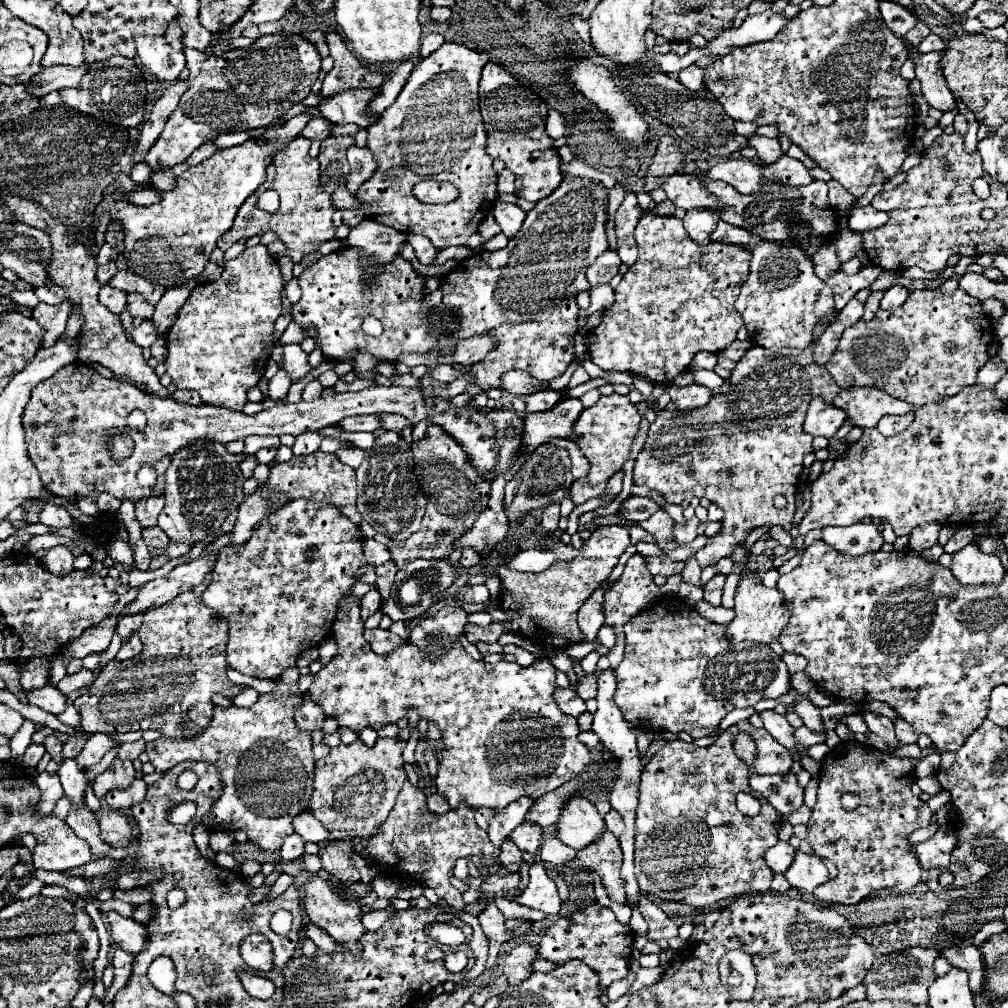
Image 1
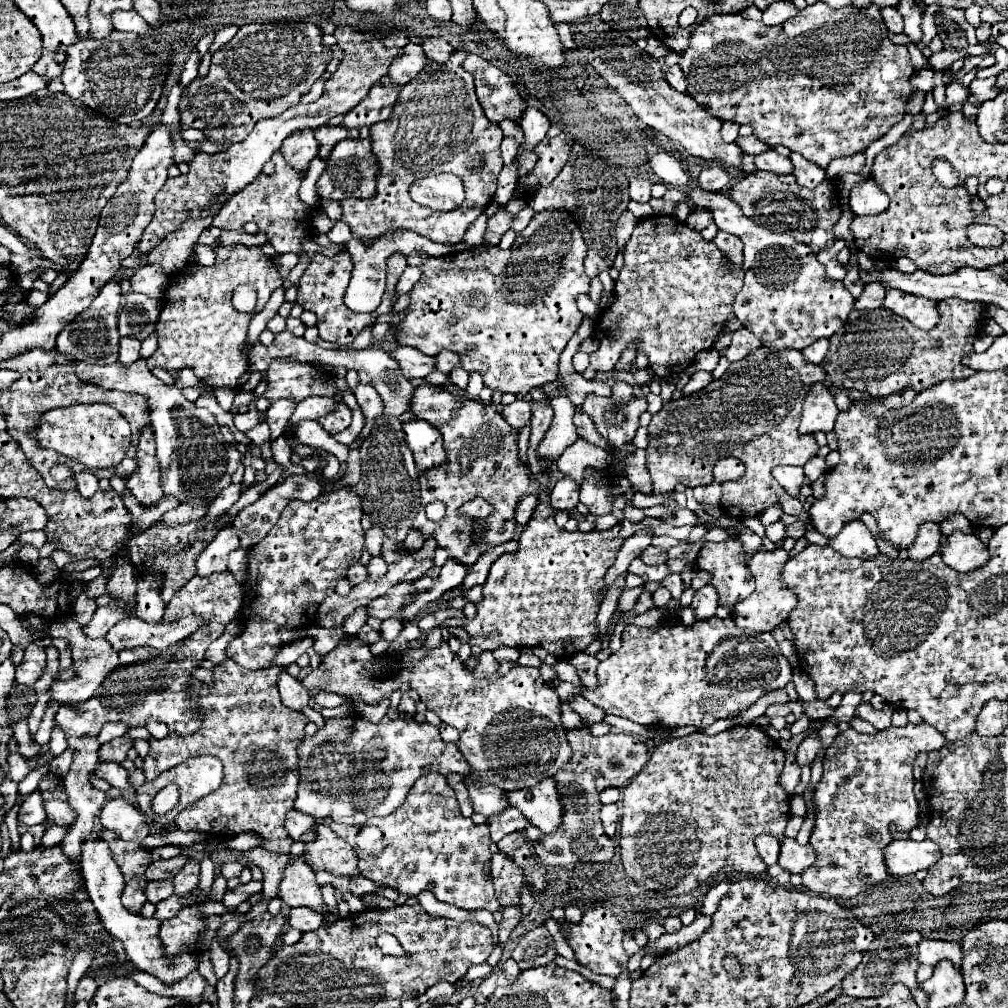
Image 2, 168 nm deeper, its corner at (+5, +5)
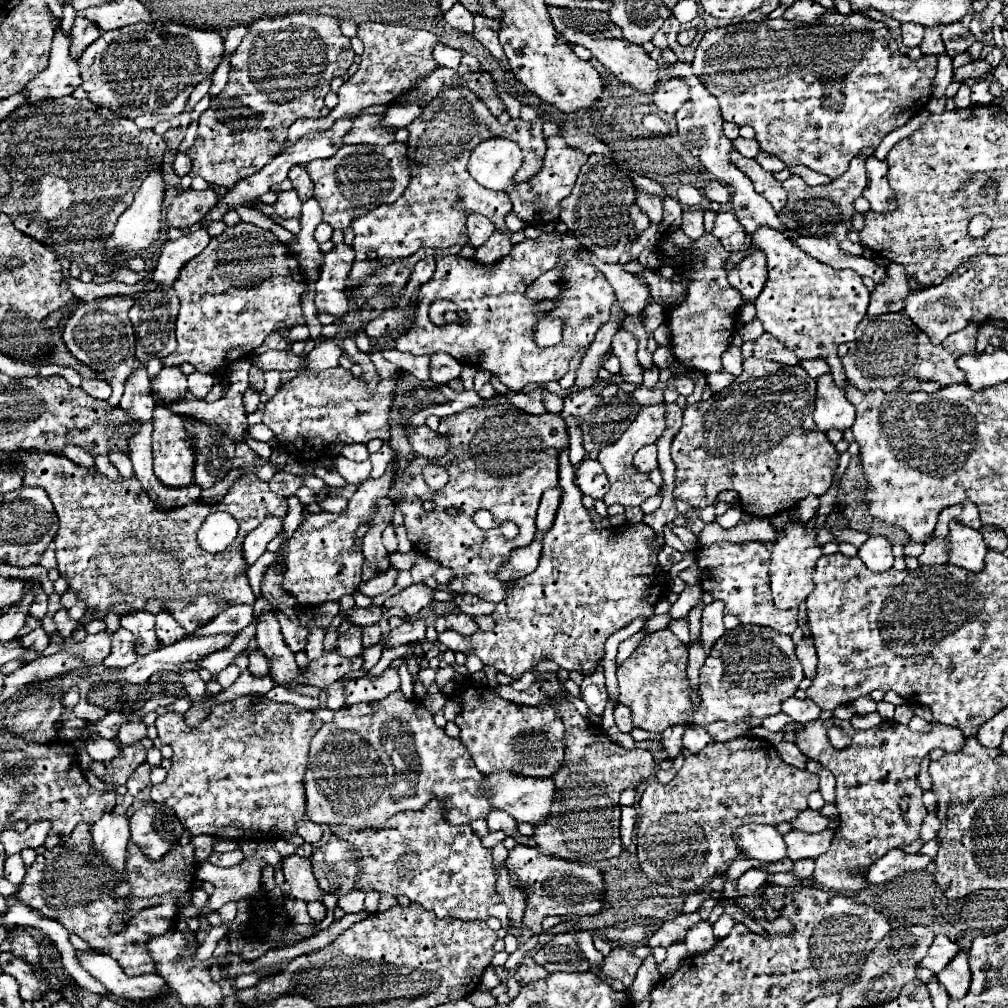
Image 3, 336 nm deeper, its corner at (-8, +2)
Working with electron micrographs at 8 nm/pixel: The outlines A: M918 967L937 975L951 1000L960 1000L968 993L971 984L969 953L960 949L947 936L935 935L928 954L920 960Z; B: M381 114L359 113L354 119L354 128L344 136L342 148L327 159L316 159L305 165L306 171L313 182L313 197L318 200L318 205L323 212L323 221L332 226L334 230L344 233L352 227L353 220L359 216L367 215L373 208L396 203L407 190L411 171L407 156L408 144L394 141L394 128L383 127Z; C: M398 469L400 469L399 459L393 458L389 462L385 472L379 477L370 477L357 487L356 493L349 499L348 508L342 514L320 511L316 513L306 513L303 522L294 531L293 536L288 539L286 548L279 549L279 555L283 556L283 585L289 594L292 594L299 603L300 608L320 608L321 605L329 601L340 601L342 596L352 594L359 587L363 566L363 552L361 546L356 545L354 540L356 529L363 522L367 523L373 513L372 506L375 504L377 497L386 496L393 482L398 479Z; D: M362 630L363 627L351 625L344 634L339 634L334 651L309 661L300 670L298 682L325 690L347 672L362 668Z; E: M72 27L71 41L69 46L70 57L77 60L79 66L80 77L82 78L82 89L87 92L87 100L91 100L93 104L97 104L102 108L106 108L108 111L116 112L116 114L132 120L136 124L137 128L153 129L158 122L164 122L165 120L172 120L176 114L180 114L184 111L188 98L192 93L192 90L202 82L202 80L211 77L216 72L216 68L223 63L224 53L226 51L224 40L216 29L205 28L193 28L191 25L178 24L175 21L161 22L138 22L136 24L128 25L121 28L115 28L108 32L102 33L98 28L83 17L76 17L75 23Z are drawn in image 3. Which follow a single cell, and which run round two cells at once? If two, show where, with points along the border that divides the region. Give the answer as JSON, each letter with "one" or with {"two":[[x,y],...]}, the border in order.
{"A":{"two":[[961,949],[948,962],[936,974]]},"B":{"two":[[393,141],[384,144],[344,142]]},"C":"one","D":{"two":[[334,651],[347,657],[360,655]]},"E":{"two":[[103,33],[83,50],[77,61]]}}

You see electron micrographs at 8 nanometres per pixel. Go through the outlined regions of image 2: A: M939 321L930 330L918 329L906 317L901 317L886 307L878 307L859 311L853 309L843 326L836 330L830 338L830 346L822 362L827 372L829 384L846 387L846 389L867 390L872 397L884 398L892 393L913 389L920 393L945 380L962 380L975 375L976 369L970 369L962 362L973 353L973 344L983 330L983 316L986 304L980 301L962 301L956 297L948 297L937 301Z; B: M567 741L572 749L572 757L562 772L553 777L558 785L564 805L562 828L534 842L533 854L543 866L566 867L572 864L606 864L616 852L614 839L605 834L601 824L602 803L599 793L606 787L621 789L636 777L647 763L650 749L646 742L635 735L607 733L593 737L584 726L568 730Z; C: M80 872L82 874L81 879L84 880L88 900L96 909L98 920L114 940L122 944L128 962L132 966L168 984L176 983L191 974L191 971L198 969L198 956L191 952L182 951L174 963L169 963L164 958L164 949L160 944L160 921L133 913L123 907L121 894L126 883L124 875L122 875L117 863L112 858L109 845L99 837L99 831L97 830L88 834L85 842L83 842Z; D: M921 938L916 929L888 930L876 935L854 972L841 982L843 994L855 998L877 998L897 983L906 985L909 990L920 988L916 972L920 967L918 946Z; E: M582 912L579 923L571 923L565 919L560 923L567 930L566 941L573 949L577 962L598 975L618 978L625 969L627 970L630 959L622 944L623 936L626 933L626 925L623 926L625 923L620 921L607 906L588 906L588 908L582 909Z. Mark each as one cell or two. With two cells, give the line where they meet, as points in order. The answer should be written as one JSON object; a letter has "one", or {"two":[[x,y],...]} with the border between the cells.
{"A":"one","B":"one","C":"one","D":"one","E":"one"}

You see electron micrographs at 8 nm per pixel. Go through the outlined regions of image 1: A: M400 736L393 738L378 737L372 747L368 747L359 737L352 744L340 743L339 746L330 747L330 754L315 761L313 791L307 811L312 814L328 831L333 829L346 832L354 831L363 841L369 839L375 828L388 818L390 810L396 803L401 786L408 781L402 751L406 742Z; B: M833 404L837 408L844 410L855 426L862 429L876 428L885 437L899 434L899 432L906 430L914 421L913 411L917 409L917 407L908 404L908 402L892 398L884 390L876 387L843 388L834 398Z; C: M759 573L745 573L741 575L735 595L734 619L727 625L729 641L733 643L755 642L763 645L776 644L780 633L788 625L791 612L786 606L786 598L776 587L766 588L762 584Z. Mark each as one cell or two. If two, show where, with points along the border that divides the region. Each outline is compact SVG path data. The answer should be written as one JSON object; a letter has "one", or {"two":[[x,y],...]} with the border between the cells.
{"A":"one","B":{"two":[[912,412],[884,415],[877,422],[876,427]]},"C":"one"}

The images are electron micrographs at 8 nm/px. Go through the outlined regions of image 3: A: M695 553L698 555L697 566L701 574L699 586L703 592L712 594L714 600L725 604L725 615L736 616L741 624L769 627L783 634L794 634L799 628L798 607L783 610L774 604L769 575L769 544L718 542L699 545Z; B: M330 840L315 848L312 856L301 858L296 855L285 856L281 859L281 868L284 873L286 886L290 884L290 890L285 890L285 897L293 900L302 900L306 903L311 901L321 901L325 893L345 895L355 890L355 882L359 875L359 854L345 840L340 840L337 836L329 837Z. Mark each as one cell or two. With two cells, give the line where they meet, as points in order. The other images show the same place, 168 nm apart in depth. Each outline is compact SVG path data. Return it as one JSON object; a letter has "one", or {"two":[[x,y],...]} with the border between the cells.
{"A":"one","B":{"two":[[309,859],[312,875],[316,880],[317,886],[324,893]]}}

